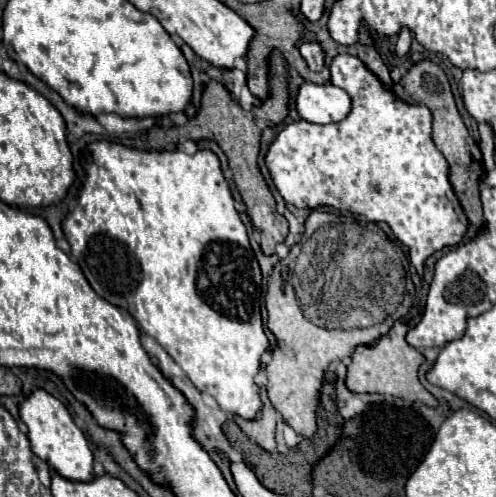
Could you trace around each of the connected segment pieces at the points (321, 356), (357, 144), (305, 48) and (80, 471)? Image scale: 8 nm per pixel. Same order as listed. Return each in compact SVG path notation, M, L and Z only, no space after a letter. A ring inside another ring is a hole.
M282 263L274 267L274 275L268 283L266 293L266 309L268 309L268 327L278 339L278 349L272 353L270 365L264 367L268 375L268 397L276 411L284 417L284 421L298 431L302 437L312 437L316 433L316 409L320 401L320 387L324 379L324 371L332 361L342 361L350 357L358 345L372 345L382 335L388 333L390 323L398 319L398 315L388 317L386 323L370 327L370 329L352 329L352 331L328 331L312 325L296 305L296 295L290 283L282 281Z
M336 55L330 63L330 75L330 83L350 93L350 115L344 121L332 125L314 125L306 121L294 121L286 125L266 155L266 167L272 175L272 181L284 201L300 209L316 209L326 205L362 215L374 223L388 223L398 241L408 247L410 261L422 277L424 261L446 245L458 245L468 229L468 219L448 179L448 161L432 143L432 113L426 105L410 105L400 101L356 55Z
M306 42L300 46L299 51L312 71L320 71L324 67L324 53L320 44Z
M36 389L20 403L20 417L28 425L28 439L36 457L46 461L60 477L68 481L92 481L94 457L84 433L74 425L68 409L50 393Z

